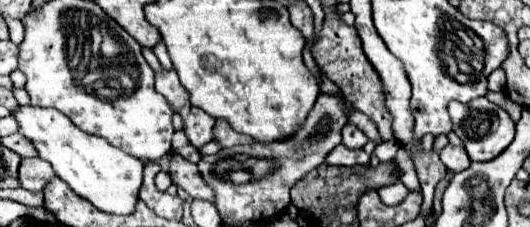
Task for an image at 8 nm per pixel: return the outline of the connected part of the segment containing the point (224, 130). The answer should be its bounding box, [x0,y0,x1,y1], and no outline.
[213,121,251,147]

